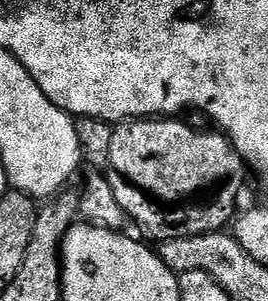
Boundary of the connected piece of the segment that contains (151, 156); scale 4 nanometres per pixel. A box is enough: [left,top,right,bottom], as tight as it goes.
[110,119,248,242]

